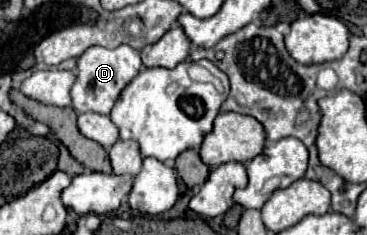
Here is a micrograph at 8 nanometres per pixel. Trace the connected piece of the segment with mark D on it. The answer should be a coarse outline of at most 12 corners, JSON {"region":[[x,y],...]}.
{"region":[[91,46],[71,88],[77,112],[109,114],[139,74],[135,48]]}

